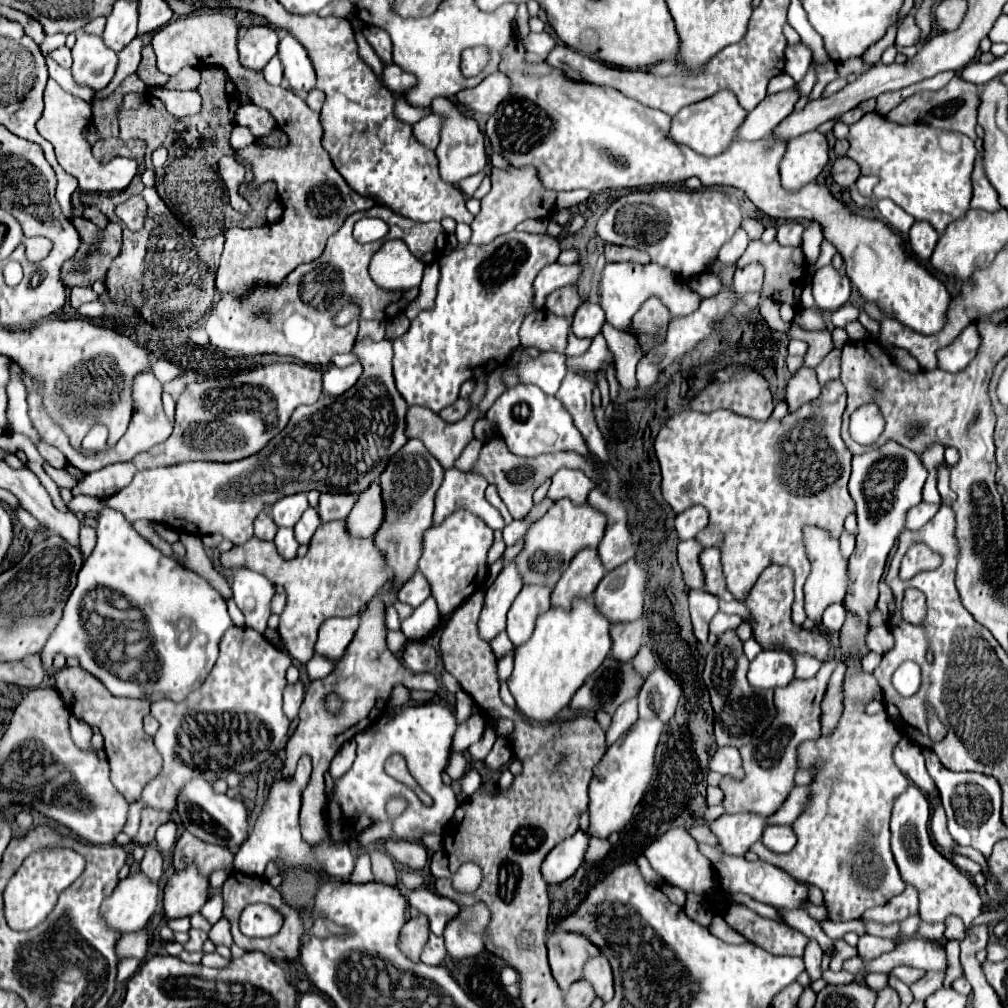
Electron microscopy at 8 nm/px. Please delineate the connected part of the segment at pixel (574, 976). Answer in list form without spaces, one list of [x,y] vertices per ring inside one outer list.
[[[552,932],[548,942],[548,960],[558,986],[566,992],[572,982],[582,978],[582,968],[588,958],[600,954],[600,948],[578,932]]]

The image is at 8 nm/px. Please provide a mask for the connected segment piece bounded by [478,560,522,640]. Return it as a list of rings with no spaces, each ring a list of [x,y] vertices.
[[[508,562],[492,586],[486,590],[484,608],[478,620],[478,630],[484,640],[492,640],[506,628],[506,612],[522,590],[522,574],[516,562]]]

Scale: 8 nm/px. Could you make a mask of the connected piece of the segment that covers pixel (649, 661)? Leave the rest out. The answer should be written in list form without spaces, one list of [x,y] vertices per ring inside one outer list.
[[[644,644],[644,648],[640,648],[638,656],[632,660],[634,662],[634,668],[638,668],[642,674],[646,672],[652,672],[656,668],[656,662],[654,662],[654,654],[650,652],[650,648]]]

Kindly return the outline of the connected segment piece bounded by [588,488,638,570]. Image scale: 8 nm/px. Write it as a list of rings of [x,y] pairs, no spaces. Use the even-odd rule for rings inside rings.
[[[592,488],[592,492],[588,494],[588,502],[608,514],[606,536],[598,544],[598,554],[606,570],[614,570],[626,560],[634,558],[638,552],[638,544],[632,540],[632,532],[628,526],[628,512],[618,498],[610,498],[600,488]]]

